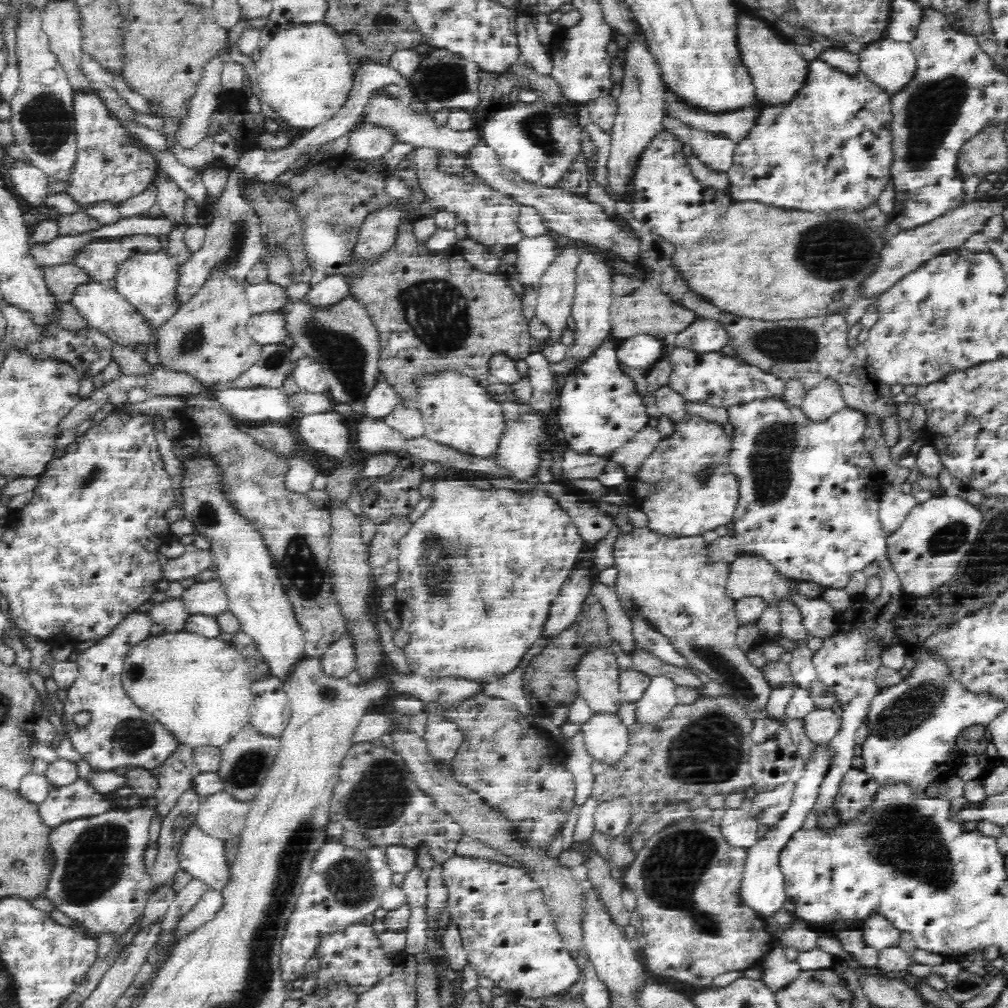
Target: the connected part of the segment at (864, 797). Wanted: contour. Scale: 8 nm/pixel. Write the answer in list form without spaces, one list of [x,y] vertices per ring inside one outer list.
[[[858,764],[848,771],[842,778],[833,805],[842,822],[854,819],[863,807],[869,806],[878,788],[874,777],[862,770]]]

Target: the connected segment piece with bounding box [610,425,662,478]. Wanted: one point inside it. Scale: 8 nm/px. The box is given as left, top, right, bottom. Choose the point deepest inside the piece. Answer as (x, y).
(630, 455)

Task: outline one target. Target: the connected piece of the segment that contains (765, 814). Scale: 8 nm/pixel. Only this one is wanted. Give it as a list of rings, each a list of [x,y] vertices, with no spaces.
[[[787,781],[773,790],[754,794],[750,812],[756,823],[774,827],[788,811],[794,790],[795,784]]]

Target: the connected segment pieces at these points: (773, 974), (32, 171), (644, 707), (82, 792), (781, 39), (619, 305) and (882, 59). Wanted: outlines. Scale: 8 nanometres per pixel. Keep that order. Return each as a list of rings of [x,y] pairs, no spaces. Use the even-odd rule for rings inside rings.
[[[776,943],[760,962],[760,968],[762,968],[760,979],[774,992],[786,988],[802,971],[796,960],[786,959],[783,948]]]
[[[18,160],[9,168],[10,182],[14,185],[14,194],[22,197],[30,206],[39,207],[49,195],[47,176],[32,163]]]
[[[652,676],[635,708],[636,725],[660,722],[676,706],[676,686],[669,676]]]
[[[79,776],[74,783],[62,786],[57,790],[51,790],[41,804],[38,804],[42,823],[51,829],[61,826],[66,822],[72,822],[80,818],[90,818],[106,812],[112,812],[112,798],[116,796],[113,792],[98,792],[98,788],[90,783],[88,779]]]
[[[742,16],[738,18],[737,29],[737,45],[741,51],[742,63],[752,77],[759,105],[764,107],[778,105],[779,108],[782,105],[789,105],[808,81],[810,62],[796,53],[794,43],[764,20]]]
[[[652,286],[639,287],[632,294],[613,298],[610,306],[612,339],[621,342],[634,336],[652,336],[657,340],[669,341],[673,336],[690,328],[698,319],[693,310],[678,305],[669,295]]]
[[[884,40],[865,45],[864,50],[858,55],[860,60],[859,68],[872,82],[878,83],[888,94],[893,95],[902,90],[906,83],[914,78],[914,72],[917,70],[916,57],[907,42],[894,42],[893,40]]]

